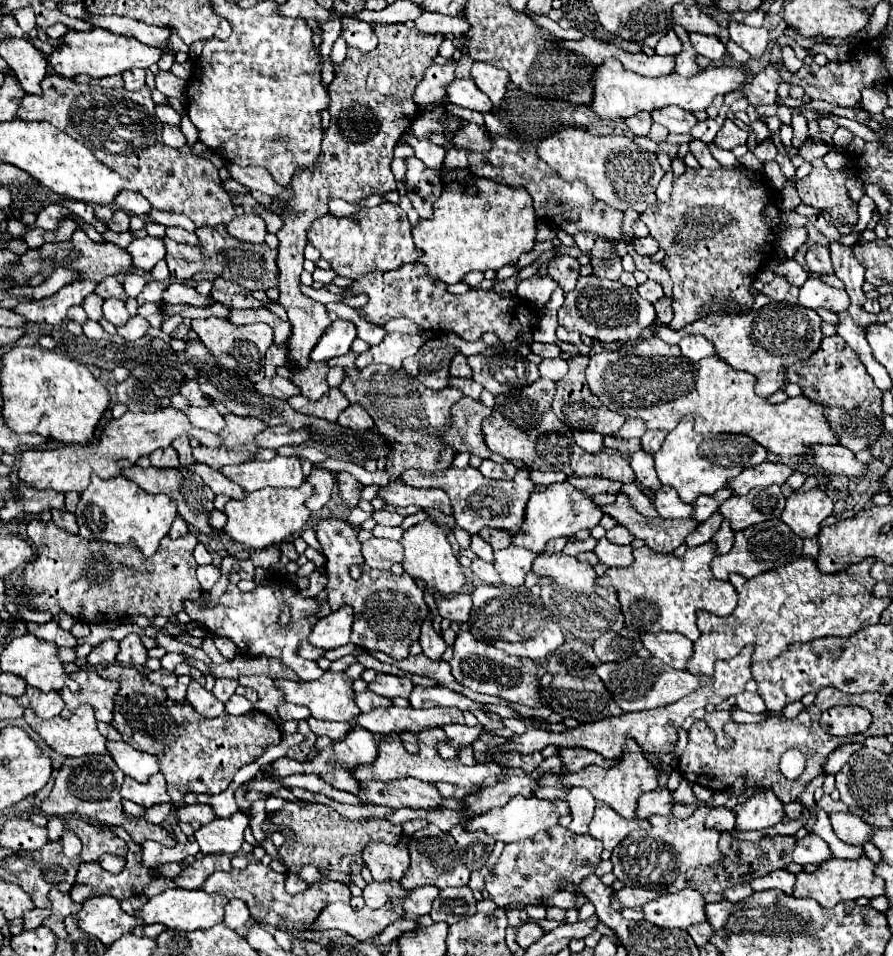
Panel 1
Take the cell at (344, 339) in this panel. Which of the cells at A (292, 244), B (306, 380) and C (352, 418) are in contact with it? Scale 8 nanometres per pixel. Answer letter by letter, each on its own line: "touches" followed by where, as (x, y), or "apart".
A: touches (318, 340)
B: touches (317, 360)
C: apart

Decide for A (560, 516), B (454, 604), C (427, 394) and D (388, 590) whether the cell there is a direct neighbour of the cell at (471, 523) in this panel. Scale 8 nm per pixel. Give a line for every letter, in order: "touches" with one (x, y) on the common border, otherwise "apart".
A: touches (525, 515)
B: apart
C: touches (425, 472)
D: apart

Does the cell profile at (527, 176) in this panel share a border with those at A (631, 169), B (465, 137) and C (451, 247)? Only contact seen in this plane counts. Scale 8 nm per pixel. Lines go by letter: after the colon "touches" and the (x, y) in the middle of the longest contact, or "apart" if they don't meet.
A: touches (574, 180)
B: touches (488, 150)
C: touches (513, 186)

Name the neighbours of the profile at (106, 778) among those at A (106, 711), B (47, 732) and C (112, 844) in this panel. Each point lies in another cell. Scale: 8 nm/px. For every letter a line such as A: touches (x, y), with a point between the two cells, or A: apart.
A: apart
B: touches (87, 754)
C: touches (84, 818)

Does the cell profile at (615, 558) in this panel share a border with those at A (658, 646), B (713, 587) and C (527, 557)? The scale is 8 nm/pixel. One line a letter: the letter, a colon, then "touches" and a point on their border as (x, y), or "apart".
A: apart
B: touches (625, 565)
C: apart

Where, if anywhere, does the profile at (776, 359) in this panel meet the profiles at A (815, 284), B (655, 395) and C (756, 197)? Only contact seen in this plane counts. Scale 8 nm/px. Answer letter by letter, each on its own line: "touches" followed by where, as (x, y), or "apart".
A: touches (804, 306)
B: touches (744, 371)
C: touches (704, 317)

